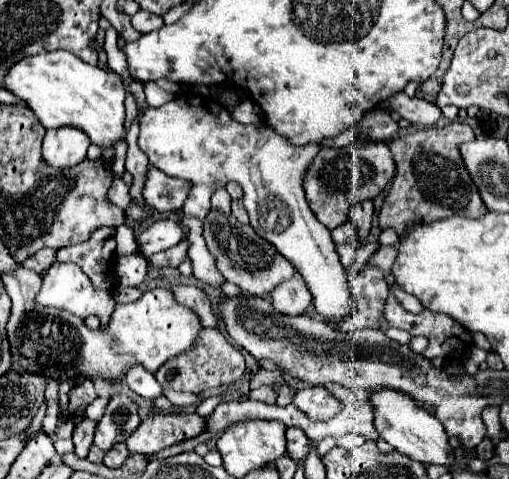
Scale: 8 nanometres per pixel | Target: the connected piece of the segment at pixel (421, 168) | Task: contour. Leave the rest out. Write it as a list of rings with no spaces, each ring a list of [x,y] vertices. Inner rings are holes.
[[[453,122],[441,128],[425,128],[411,134],[401,134],[391,140],[389,148],[395,156],[397,174],[381,206],[379,228],[393,228],[399,236],[403,236],[403,232],[415,224],[431,224],[453,214],[463,214],[467,218],[483,216],[487,208],[459,154],[459,144],[473,138],[473,130],[465,122]]]

